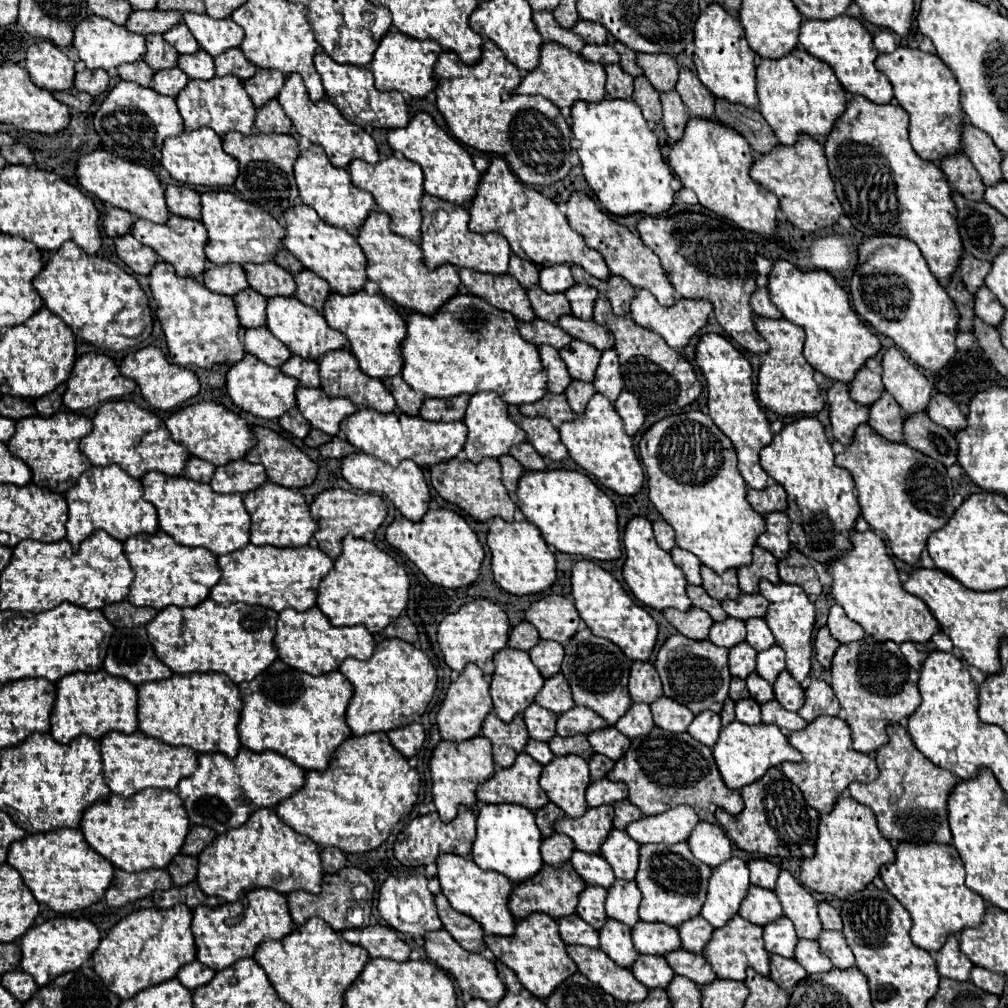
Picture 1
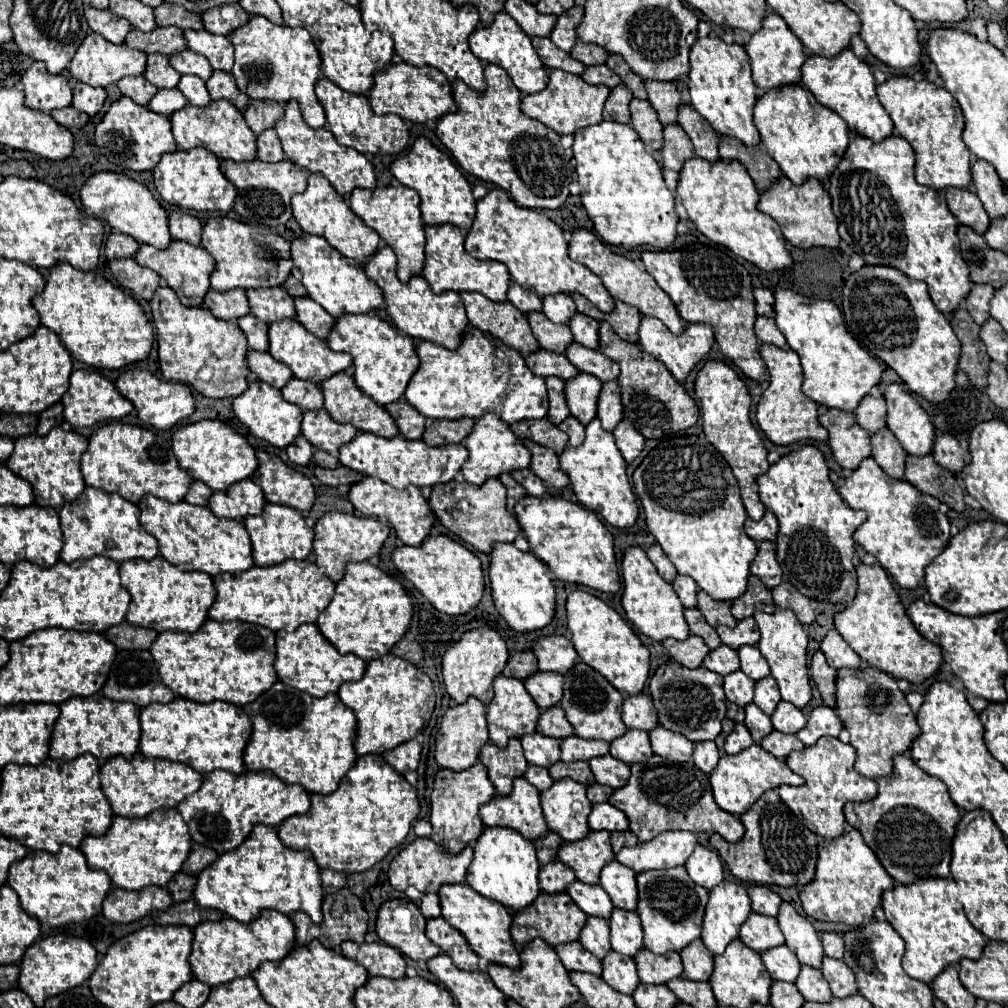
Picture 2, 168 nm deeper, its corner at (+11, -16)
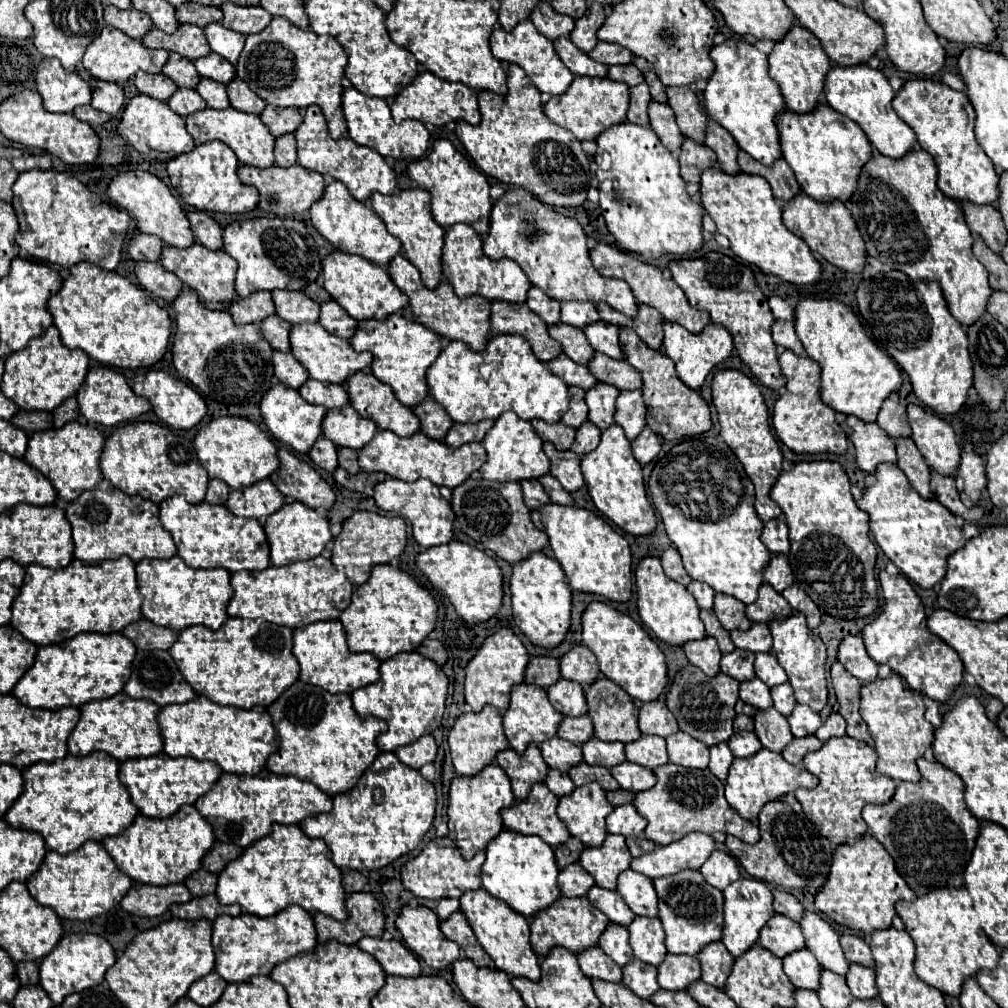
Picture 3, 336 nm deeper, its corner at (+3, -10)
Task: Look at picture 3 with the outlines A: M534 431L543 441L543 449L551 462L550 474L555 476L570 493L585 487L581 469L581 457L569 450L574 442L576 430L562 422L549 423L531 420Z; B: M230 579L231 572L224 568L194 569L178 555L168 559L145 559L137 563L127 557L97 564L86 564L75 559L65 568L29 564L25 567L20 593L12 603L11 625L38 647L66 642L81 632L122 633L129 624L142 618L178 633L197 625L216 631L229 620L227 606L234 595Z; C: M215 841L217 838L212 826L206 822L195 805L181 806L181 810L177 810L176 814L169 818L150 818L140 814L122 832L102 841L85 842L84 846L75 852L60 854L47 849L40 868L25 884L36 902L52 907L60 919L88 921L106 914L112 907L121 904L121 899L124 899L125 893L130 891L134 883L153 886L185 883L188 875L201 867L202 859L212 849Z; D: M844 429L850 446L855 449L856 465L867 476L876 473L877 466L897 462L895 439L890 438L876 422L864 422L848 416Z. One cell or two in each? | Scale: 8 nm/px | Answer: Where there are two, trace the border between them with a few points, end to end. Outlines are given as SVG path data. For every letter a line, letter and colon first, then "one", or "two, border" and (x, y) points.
A: two, border (543, 443), (548, 441), (557, 449), (568, 450)
B: two, border (136, 563), (134, 571), (142, 600), (140, 608), (143, 617)
C: two, border (101, 841), (101, 844), (113, 859), (115, 865), (134, 882)
D: one

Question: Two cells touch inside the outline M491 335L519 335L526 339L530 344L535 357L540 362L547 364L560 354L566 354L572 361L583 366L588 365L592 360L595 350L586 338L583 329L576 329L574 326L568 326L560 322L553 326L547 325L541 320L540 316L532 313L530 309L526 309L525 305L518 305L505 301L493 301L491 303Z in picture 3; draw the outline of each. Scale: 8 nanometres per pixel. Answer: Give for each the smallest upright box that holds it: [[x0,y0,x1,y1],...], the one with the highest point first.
[[490,301,563,364],[548,322,595,366]]

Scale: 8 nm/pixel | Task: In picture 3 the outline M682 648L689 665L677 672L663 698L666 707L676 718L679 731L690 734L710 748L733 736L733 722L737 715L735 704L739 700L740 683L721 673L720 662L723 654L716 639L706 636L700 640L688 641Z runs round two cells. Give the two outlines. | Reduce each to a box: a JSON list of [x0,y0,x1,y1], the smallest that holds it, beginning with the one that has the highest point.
[[682,636,722,677],[663,665,740,748]]

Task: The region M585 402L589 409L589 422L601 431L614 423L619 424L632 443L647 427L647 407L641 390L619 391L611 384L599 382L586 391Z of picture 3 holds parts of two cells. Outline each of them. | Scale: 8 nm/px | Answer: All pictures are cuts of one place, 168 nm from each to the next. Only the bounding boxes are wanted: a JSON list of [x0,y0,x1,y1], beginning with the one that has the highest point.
[[585,382,620,431],[615,390,647,441]]

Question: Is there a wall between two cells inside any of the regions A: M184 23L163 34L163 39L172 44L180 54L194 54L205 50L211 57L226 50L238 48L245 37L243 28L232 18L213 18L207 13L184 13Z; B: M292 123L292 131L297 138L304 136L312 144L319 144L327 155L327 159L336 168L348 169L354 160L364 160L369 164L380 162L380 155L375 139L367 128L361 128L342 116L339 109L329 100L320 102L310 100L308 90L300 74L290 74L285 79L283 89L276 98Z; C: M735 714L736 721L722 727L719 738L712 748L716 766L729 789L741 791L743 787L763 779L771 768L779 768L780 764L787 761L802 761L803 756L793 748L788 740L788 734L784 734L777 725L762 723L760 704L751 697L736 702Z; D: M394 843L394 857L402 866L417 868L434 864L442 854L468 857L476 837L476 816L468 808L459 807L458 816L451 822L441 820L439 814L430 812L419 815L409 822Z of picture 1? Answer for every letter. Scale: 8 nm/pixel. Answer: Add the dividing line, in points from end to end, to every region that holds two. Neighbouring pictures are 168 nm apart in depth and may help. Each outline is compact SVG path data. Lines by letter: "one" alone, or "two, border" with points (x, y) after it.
A: two, border (184, 22), (193, 36), (202, 49)
B: one
C: two, border (735, 721), (746, 723), (749, 726), (761, 723)
D: one

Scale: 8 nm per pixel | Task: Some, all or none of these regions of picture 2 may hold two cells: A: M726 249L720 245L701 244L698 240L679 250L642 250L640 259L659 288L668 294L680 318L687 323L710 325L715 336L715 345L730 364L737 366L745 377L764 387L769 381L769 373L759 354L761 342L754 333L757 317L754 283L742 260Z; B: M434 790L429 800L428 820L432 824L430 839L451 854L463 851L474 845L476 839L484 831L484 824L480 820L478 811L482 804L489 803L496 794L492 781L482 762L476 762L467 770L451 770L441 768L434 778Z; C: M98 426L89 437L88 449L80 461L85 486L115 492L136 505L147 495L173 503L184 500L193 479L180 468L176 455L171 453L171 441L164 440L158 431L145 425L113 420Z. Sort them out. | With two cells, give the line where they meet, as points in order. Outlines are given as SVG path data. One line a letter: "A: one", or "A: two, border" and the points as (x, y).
A: one
B: one
C: one

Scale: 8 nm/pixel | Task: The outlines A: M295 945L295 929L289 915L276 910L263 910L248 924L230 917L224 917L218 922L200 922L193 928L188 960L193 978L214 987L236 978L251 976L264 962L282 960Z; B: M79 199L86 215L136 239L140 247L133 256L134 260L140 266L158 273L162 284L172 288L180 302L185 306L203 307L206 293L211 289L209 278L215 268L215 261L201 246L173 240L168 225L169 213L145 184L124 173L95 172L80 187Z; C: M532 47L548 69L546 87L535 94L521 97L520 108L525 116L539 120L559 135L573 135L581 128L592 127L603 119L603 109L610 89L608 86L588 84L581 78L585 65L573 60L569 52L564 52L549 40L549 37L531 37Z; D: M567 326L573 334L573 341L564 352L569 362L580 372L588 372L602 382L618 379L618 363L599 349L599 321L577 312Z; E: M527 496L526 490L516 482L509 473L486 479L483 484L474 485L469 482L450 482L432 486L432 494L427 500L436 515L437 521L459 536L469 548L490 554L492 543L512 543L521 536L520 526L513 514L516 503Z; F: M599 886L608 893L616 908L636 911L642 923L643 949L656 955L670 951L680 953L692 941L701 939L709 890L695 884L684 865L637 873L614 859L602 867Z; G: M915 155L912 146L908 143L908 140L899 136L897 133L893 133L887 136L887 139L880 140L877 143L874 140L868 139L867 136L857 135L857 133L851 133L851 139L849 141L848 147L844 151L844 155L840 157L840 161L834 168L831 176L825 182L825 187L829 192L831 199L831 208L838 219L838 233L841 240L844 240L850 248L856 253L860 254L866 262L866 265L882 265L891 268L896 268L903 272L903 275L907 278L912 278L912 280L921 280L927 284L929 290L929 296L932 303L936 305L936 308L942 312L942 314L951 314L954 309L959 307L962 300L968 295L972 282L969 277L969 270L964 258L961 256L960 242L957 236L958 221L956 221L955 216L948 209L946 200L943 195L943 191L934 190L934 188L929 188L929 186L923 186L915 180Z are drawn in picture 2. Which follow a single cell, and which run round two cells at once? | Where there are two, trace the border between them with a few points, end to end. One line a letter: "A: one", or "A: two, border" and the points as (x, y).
A: one
B: two, border (172, 238), (162, 248), (147, 243), (140, 244)
C: two, border (548, 70), (550, 68), (558, 68), (580, 76)
D: two, border (572, 341), (576, 341), (585, 347), (598, 349)
E: two, border (497, 477), (505, 488), (505, 506), (512, 513)
F: two, border (637, 873), (637, 892), (635, 910)
G: one

